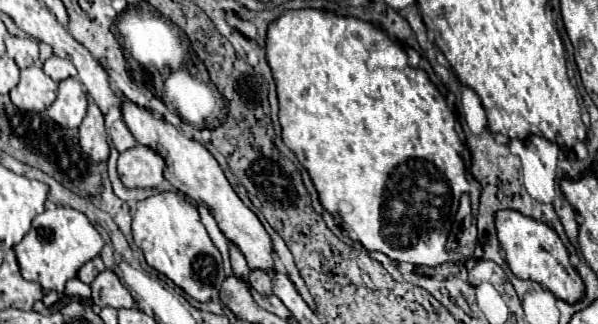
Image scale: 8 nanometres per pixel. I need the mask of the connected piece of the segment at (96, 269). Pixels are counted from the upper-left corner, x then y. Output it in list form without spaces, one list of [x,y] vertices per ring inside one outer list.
[[[95,257],[95,259],[91,259],[89,263],[85,263],[85,265],[81,267],[81,271],[79,271],[77,277],[79,277],[83,283],[91,283],[103,269],[105,269],[105,265],[103,265],[101,257]]]

